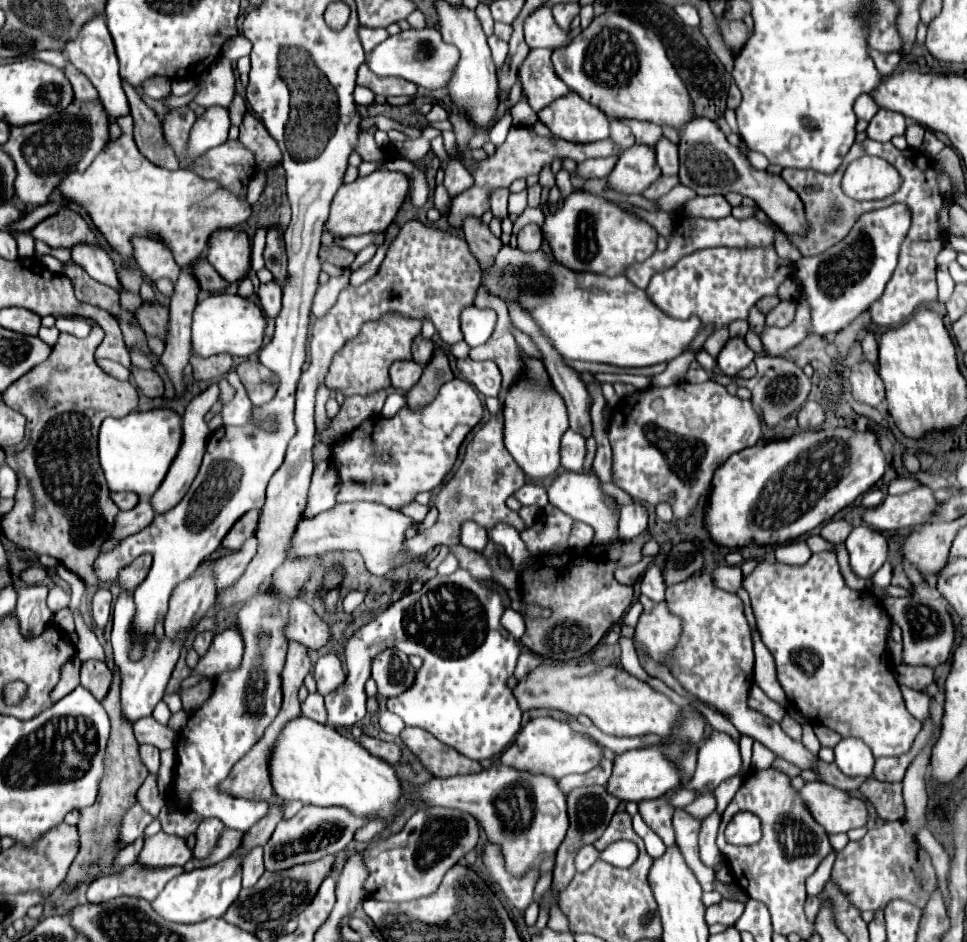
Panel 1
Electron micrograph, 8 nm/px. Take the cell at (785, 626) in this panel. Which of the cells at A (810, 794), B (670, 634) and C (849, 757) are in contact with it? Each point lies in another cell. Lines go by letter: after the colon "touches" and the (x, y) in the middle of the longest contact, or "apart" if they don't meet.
A: apart
B: apart
C: touches (864, 742)

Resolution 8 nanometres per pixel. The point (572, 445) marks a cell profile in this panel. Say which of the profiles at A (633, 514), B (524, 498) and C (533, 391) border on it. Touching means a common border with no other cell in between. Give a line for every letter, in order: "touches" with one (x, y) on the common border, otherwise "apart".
A: apart
B: apart
C: touches (560, 447)

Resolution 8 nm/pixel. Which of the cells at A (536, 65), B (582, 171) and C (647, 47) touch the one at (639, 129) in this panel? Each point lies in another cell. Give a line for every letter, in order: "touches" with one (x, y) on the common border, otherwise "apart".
A: apart
B: apart
C: touches (643, 120)

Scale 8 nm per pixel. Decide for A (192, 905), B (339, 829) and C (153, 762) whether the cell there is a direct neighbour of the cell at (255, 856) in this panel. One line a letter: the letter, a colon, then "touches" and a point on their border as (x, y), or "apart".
A: touches (241, 872)
B: touches (263, 859)
C: apart

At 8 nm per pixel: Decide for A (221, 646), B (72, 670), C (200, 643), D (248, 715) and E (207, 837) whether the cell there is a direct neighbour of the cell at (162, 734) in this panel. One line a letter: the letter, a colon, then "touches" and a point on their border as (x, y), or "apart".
A: apart
B: apart
C: apart
D: touches (178, 738)
E: apart

